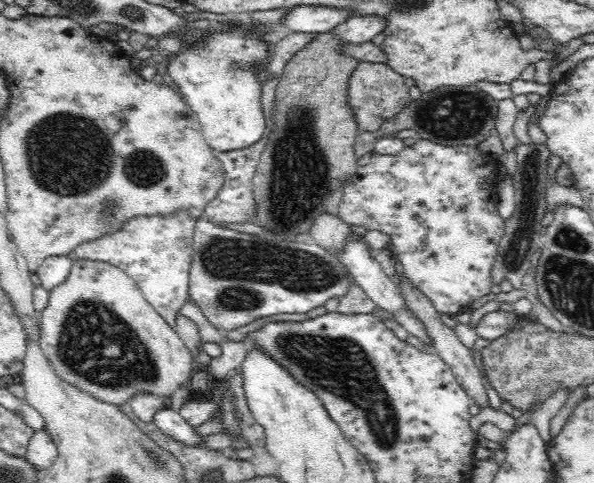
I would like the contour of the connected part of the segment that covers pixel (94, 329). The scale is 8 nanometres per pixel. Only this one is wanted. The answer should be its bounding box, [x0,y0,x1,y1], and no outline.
[36,258,195,406]

